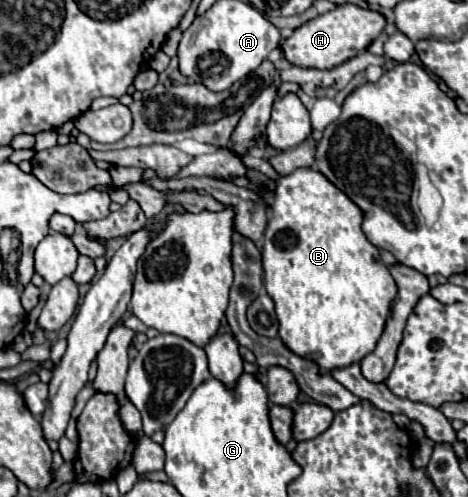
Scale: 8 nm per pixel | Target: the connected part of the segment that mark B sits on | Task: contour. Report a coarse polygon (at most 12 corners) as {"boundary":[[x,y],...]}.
{"boundary":[[319,170],[263,236],[279,338],[319,374],[373,352],[397,286]]}

